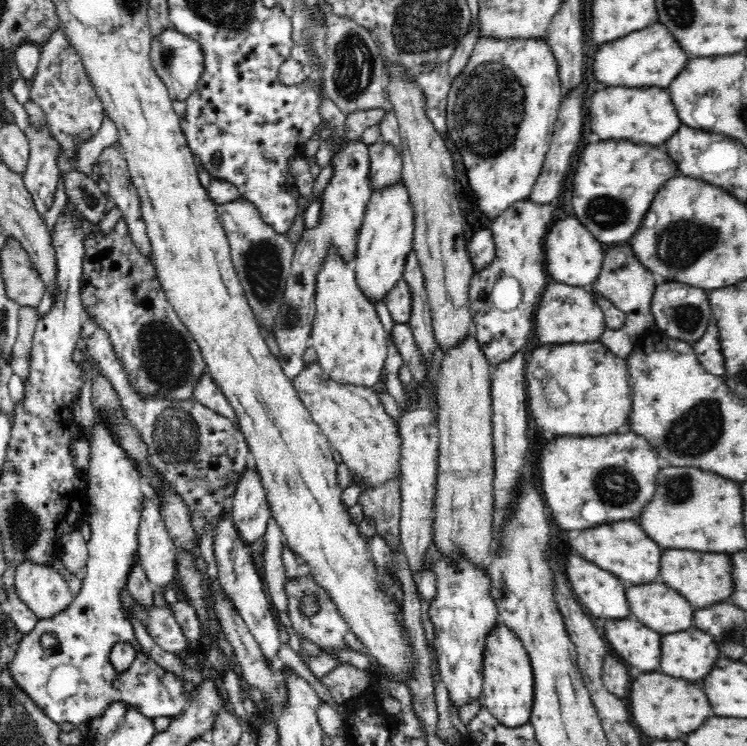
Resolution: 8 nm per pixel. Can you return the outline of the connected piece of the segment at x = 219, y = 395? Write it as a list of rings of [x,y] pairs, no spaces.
[[[207,374],[202,375],[204,375],[204,378],[202,378],[198,386],[194,388],[193,400],[201,402],[210,410],[227,418],[230,422],[233,422],[233,427],[239,430],[240,421],[238,421],[238,415],[236,415],[236,411],[234,411],[234,407],[230,405],[230,401],[228,401],[226,395],[224,395],[212,378],[208,378]]]

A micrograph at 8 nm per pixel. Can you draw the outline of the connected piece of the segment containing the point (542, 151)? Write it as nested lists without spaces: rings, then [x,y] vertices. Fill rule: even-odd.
[[[494,35],[481,36],[462,74],[452,80],[447,96],[448,132],[457,139],[466,174],[482,208],[480,212],[486,214],[488,219],[500,216],[500,212],[511,203],[530,197],[550,148],[557,119],[556,110],[563,95],[558,60],[546,36],[503,39]],[[466,130],[470,130],[472,136],[462,136]]]

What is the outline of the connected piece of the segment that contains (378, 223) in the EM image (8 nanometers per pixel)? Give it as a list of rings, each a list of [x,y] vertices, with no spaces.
[[[402,178],[371,193],[363,224],[359,229],[355,253],[358,285],[362,286],[370,301],[384,299],[386,293],[401,280],[407,261],[414,252],[413,240],[417,228],[415,220],[409,188],[405,186]]]

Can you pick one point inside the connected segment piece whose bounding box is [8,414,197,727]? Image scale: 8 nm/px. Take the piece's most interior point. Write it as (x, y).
(62, 665)

